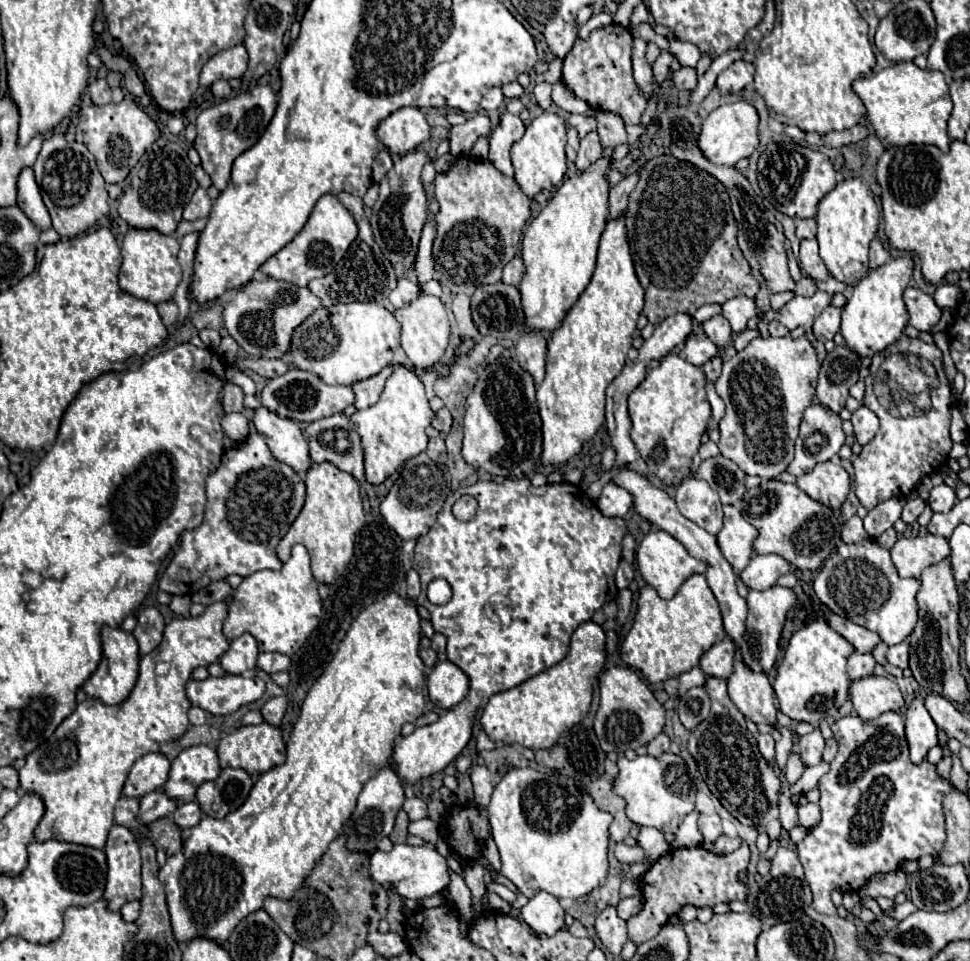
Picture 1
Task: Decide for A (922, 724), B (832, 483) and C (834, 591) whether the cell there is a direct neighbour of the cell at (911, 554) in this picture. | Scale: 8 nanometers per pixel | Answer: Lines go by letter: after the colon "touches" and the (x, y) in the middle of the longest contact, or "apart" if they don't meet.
A: apart
B: apart
C: touches (897, 569)

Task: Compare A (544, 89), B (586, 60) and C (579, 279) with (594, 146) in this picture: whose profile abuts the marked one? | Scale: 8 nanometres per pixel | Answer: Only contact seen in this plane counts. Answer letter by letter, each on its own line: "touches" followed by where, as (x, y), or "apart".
A: apart
B: apart
C: touches (593, 163)

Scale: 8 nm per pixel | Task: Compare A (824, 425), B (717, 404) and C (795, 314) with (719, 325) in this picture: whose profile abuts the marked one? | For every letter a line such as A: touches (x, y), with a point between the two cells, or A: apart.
A: apart
B: apart
C: apart

